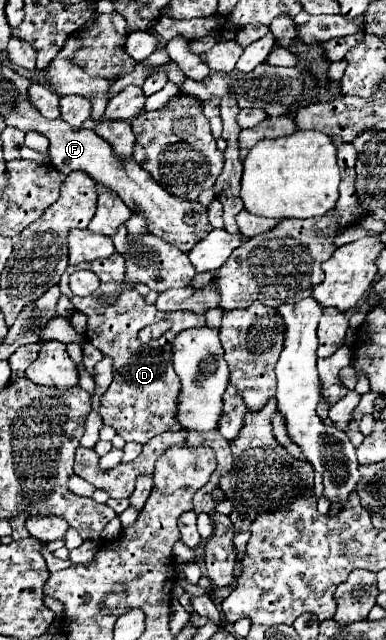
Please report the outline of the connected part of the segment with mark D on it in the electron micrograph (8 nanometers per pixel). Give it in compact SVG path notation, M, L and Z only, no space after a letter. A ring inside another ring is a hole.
M114 253L108 259L98 259L94 263L80 263L78 267L68 267L62 273L62 279L58 283L60 291L76 301L76 311L82 311L86 315L100 317L100 321L106 323L88 323L86 337L88 341L102 351L104 357L110 357L114 361L114 381L108 387L108 391L102 395L102 407L100 415L104 419L104 425L110 425L116 429L118 435L122 435L126 441L136 443L148 443L152 437L166 433L166 431L180 431L178 421L174 419L174 407L178 403L178 375L172 367L172 341L174 337L192 327L204 327L206 325L205 315L195 314L190 311L176 311L167 313L167 320L172 321L172 327L150 343L140 343L138 331L146 325L150 325L160 318L160 314L154 304L147 304L135 288L122 291L126 275L126 263L120 253ZM76 269L88 269L94 271L100 277L100 287L97 291L116 295L113 305L88 305L88 299L74 297L68 287L68 277ZM121 291L121 292L120 292Z

